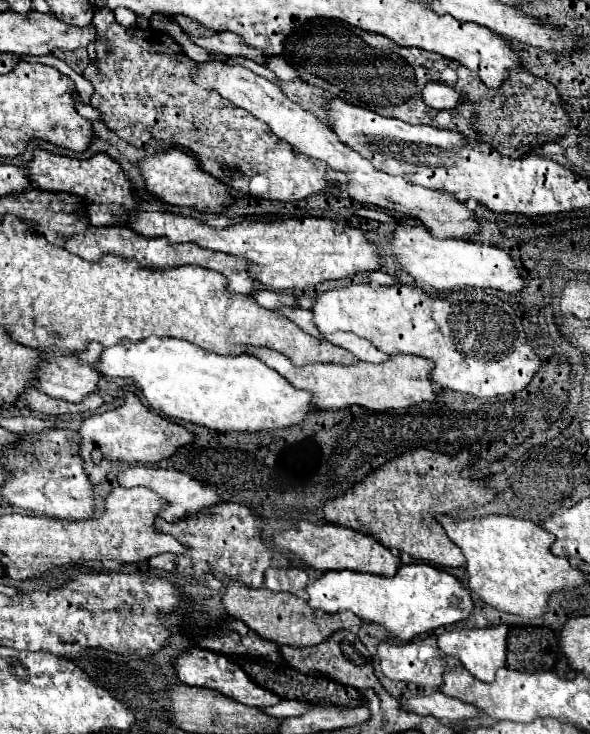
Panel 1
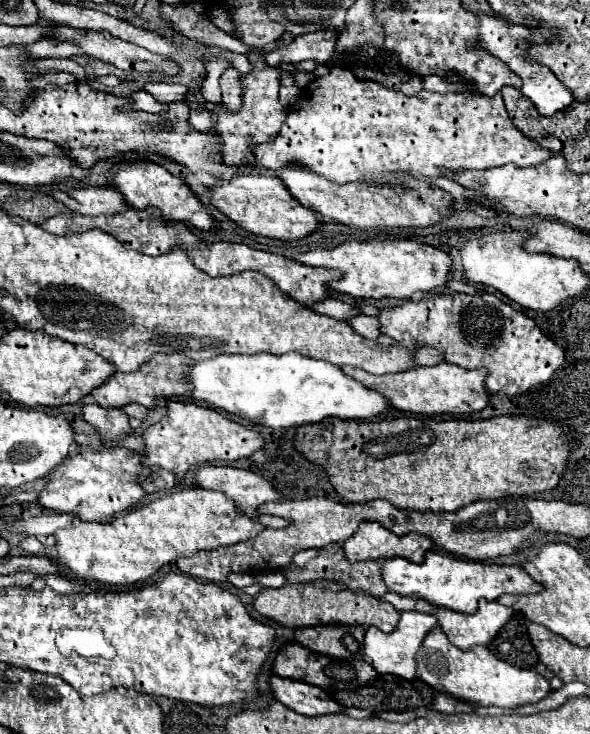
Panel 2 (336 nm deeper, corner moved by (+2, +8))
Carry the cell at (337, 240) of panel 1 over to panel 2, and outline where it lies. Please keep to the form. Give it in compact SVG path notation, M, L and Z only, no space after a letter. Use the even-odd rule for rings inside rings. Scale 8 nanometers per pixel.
M348 240L334 248L316 248L294 256L296 262L308 266L334 268L342 272L342 278L328 282L332 290L352 294L358 298L412 298L418 292L432 292L446 288L450 258L446 252L414 242L414 240Z

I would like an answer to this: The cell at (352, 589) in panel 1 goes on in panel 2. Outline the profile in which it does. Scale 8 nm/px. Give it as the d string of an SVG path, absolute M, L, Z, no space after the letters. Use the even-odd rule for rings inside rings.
M426 552L426 560L422 564L412 564L406 558L386 558L382 562L382 578L388 590L400 596L416 596L432 606L444 606L456 612L474 614L478 608L478 600L496 600L502 594L532 594L540 592L540 584L534 582L524 570L516 566L498 566L486 562L474 562L464 558L454 558L452 554Z

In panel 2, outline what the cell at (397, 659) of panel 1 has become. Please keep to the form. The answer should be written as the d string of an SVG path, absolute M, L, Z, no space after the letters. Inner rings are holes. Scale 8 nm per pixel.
M402 612L400 622L394 632L386 634L378 628L368 628L366 638L364 638L364 658L374 666L376 672L380 674L396 674L400 678L414 678L416 676L416 652L422 646L426 634L436 626L436 618L430 614L420 614L420 612Z

